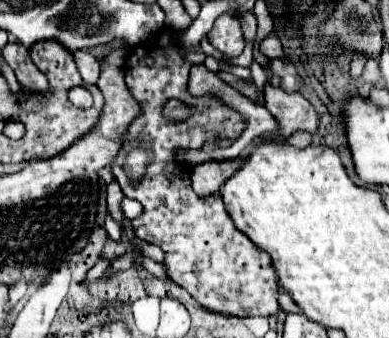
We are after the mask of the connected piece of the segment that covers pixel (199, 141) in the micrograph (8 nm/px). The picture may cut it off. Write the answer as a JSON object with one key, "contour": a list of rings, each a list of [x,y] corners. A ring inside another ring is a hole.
{"contour":[[[160,31],[160,33],[152,35],[150,39],[146,39],[144,43],[136,45],[130,51],[130,55],[126,57],[126,63],[124,63],[126,83],[128,83],[132,95],[142,103],[142,117],[138,117],[132,123],[132,127],[126,131],[120,157],[112,165],[112,173],[114,173],[116,181],[120,183],[124,195],[142,203],[144,213],[138,219],[132,221],[134,231],[136,231],[138,239],[150,241],[166,253],[164,267],[166,267],[168,277],[174,283],[184,287],[202,307],[206,307],[210,311],[236,315],[236,317],[266,317],[266,319],[278,317],[280,309],[276,305],[276,273],[274,273],[274,267],[270,263],[270,255],[266,255],[262,249],[258,249],[242,231],[238,231],[234,227],[232,219],[228,217],[228,213],[224,209],[222,199],[216,199],[216,197],[200,199],[200,197],[196,197],[196,193],[190,187],[190,169],[182,167],[174,157],[174,151],[178,147],[198,149],[204,143],[208,143],[214,135],[218,135],[222,139],[226,139],[226,137],[236,139],[244,129],[242,117],[234,109],[224,105],[222,101],[210,99],[210,103],[206,103],[206,97],[192,97],[186,91],[190,67],[196,65],[196,63],[202,63],[202,61],[204,61],[204,53],[200,49],[198,51],[182,51],[182,47],[178,47],[174,41],[170,41],[168,31]],[[170,97],[186,101],[186,105],[194,107],[194,115],[190,115],[190,119],[186,119],[182,123],[174,123],[174,121],[164,119],[162,117],[162,105]],[[142,137],[144,137],[144,151],[146,151],[146,157],[150,159],[150,163],[146,165],[146,171],[144,171],[144,191],[136,191],[134,181],[124,171],[124,163],[126,163],[128,153],[138,147]]]}

